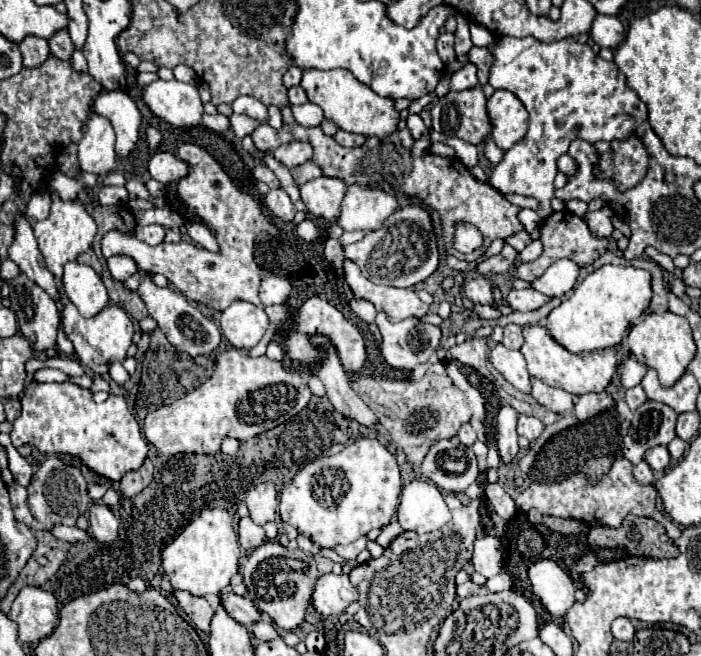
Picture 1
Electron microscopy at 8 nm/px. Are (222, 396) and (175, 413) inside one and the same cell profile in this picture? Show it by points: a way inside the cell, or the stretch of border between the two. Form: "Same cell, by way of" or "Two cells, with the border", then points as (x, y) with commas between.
Same cell, by way of (200, 408)

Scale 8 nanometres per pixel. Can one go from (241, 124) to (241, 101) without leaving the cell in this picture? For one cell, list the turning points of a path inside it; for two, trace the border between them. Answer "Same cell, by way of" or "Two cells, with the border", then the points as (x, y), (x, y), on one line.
Two cells, with the border (235, 113), (239, 115), (244, 114), (246, 116), (250, 116), (250, 118), (256, 119), (258, 120), (258, 122), (261, 123)

